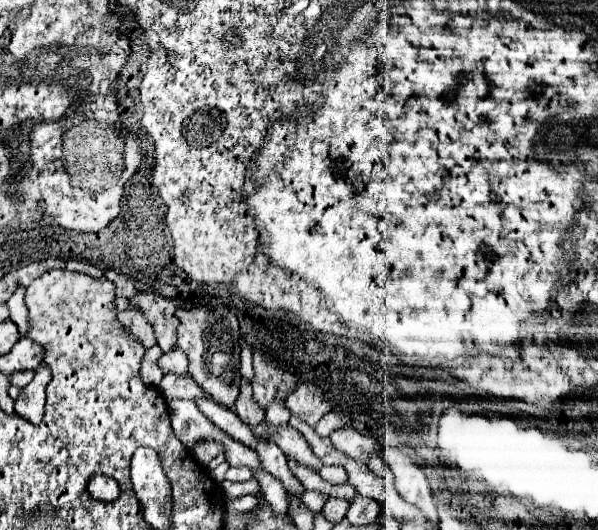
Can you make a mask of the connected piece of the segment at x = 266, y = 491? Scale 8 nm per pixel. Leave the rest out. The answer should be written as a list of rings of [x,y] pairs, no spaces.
[[[254,468],[252,476],[258,482],[258,486],[260,486],[262,494],[266,496],[266,500],[270,502],[270,506],[278,514],[286,514],[286,488],[282,486],[282,482],[278,478],[274,478],[270,472],[262,470],[262,468]]]

